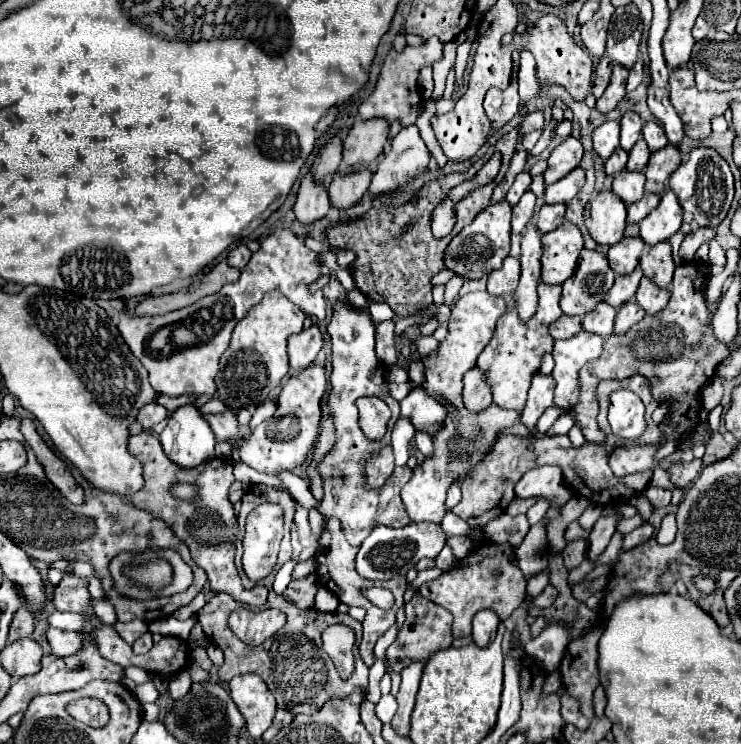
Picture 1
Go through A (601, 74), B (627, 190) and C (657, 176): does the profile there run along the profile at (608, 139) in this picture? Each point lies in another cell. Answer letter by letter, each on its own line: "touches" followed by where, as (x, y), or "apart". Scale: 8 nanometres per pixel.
A: apart
B: apart
C: apart

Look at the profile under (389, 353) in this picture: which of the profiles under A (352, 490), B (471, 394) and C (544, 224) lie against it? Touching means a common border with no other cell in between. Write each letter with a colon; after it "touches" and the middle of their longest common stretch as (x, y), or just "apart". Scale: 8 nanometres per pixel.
A: touches (374, 346)
B: apart
C: apart

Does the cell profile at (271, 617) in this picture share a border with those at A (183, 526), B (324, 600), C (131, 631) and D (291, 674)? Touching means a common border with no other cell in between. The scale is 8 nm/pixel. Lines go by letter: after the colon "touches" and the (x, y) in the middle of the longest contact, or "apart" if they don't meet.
A: touches (252, 607)
B: apart
C: apart
D: touches (260, 643)

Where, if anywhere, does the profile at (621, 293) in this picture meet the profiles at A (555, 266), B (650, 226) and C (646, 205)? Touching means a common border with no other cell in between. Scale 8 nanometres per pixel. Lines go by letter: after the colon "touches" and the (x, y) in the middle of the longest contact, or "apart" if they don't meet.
A: apart
B: apart
C: apart

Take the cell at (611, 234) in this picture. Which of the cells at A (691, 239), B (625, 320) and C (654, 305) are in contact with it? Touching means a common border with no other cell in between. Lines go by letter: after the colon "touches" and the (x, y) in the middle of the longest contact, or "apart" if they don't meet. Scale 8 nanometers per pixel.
A: apart
B: apart
C: apart

